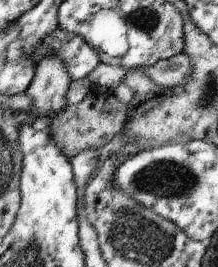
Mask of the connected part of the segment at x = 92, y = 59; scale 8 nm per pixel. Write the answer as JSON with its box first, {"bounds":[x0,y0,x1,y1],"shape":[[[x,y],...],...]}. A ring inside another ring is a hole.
{"bounds":[32,28,101,81],"shape":[[[56,28],[52,34],[42,38],[32,54],[34,64],[38,64],[44,56],[58,56],[68,70],[71,81],[88,77],[101,63],[99,55],[82,36],[62,28]]]}

